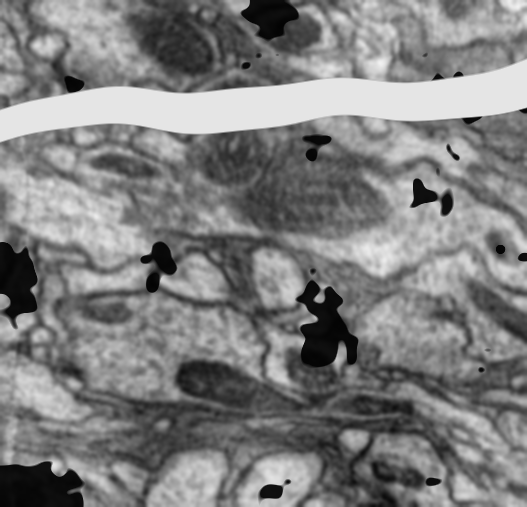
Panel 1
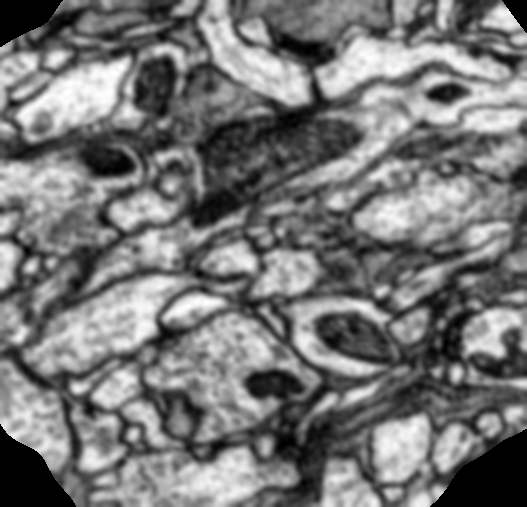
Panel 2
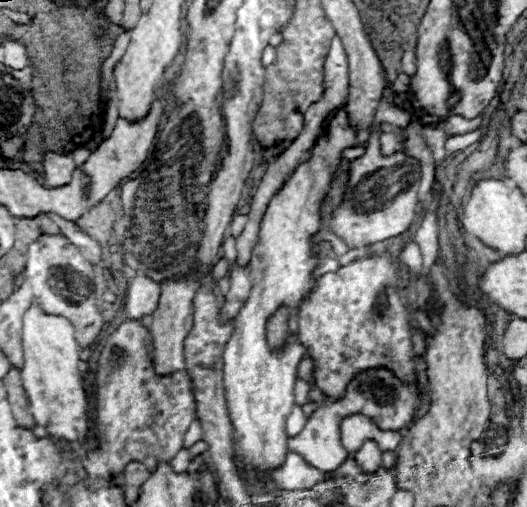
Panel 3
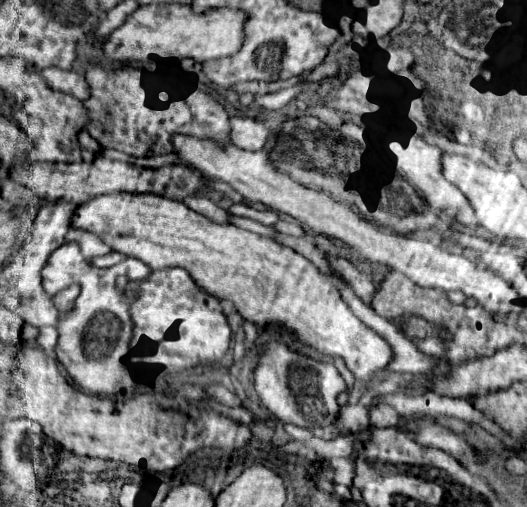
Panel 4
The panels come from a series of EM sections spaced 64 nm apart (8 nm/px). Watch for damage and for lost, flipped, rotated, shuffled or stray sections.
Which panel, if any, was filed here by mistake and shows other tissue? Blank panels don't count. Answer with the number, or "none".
none

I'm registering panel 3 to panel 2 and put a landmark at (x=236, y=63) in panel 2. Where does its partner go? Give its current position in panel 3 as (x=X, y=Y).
(x=78, y=198)

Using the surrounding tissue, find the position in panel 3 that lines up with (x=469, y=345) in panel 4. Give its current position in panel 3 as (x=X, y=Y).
(x=315, y=25)

